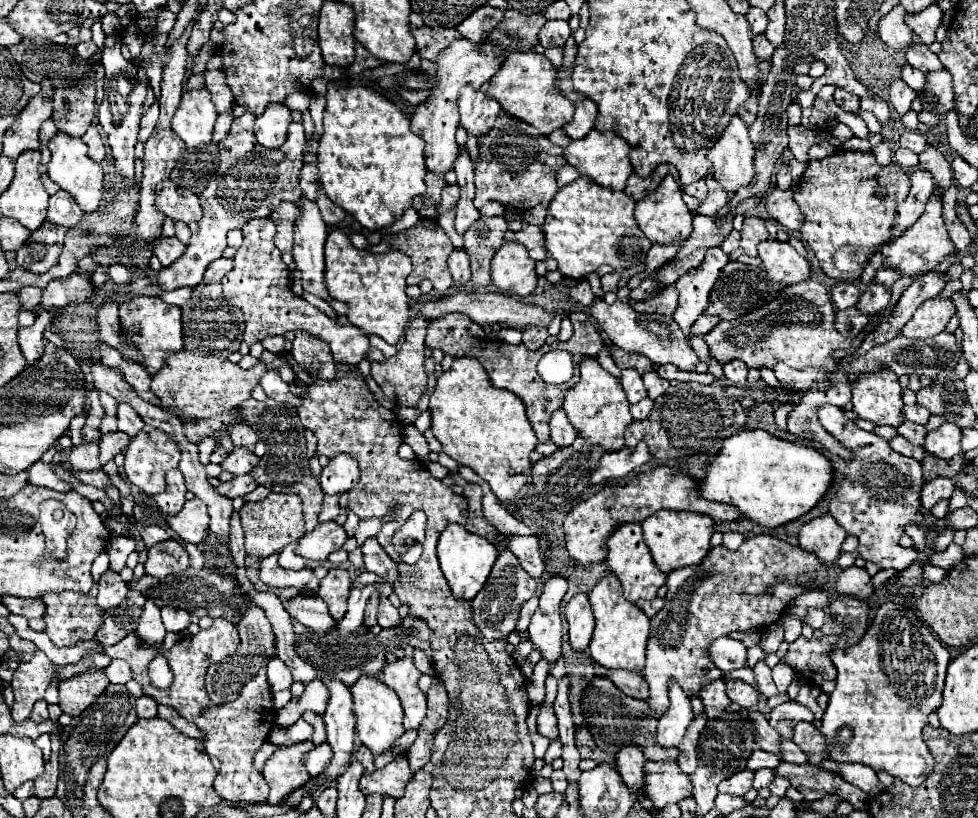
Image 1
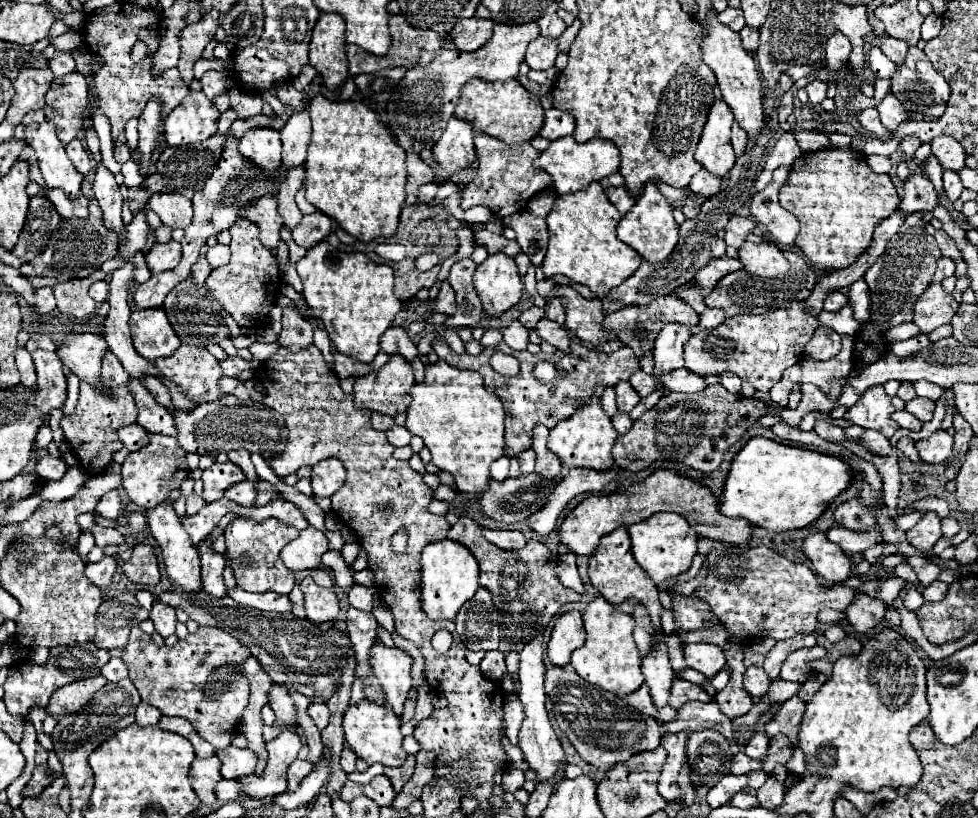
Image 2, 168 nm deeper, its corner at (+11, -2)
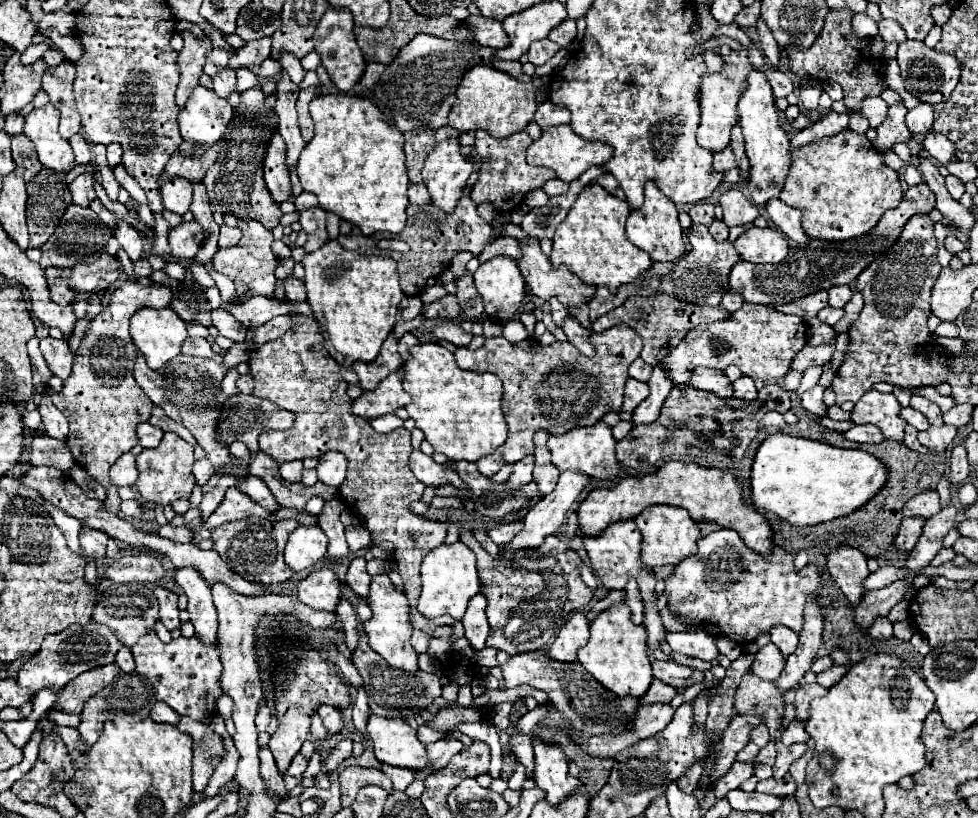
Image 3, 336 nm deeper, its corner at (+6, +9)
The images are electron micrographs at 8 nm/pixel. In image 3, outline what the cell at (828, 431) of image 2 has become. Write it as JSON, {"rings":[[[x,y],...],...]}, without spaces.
{"rings":[[[816,385],[814,389],[810,389],[810,391],[806,391],[802,397],[800,397],[800,401],[802,401],[802,407],[806,409],[806,411],[810,411],[812,415],[816,415],[816,417],[826,417],[828,413],[828,409],[826,409],[826,403],[824,403],[824,387],[820,387],[820,385]]]}

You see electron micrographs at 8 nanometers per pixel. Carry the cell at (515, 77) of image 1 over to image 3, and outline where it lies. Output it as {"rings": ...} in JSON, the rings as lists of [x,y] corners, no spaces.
{"rings":[[[476,65],[460,81],[456,101],[448,115],[448,125],[456,131],[486,129],[492,137],[510,137],[526,129],[536,113],[536,87],[532,83],[520,83],[512,75],[492,67]]]}

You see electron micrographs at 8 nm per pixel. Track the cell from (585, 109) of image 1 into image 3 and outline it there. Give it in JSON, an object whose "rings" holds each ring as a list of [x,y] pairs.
{"rings":[[[546,99],[546,101],[542,101],[538,105],[538,111],[534,115],[534,121],[542,129],[550,129],[550,127],[556,127],[556,125],[568,123],[570,121],[570,111],[566,107],[560,107],[560,105],[552,103],[550,99]]]}

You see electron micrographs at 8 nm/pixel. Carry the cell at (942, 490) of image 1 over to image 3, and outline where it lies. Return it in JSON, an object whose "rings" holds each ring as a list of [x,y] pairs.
{"rings":[[[926,491],[920,493],[918,497],[912,497],[906,505],[904,505],[904,517],[914,517],[914,515],[922,515],[922,517],[932,517],[934,513],[938,513],[940,507],[940,499],[936,491]]]}

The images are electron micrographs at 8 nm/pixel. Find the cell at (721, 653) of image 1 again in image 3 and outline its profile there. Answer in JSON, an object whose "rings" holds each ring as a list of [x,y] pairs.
{"rings":[[[684,631],[684,633],[668,633],[668,645],[676,653],[684,653],[688,657],[696,657],[702,661],[718,659],[720,651],[716,641],[706,631]]]}

